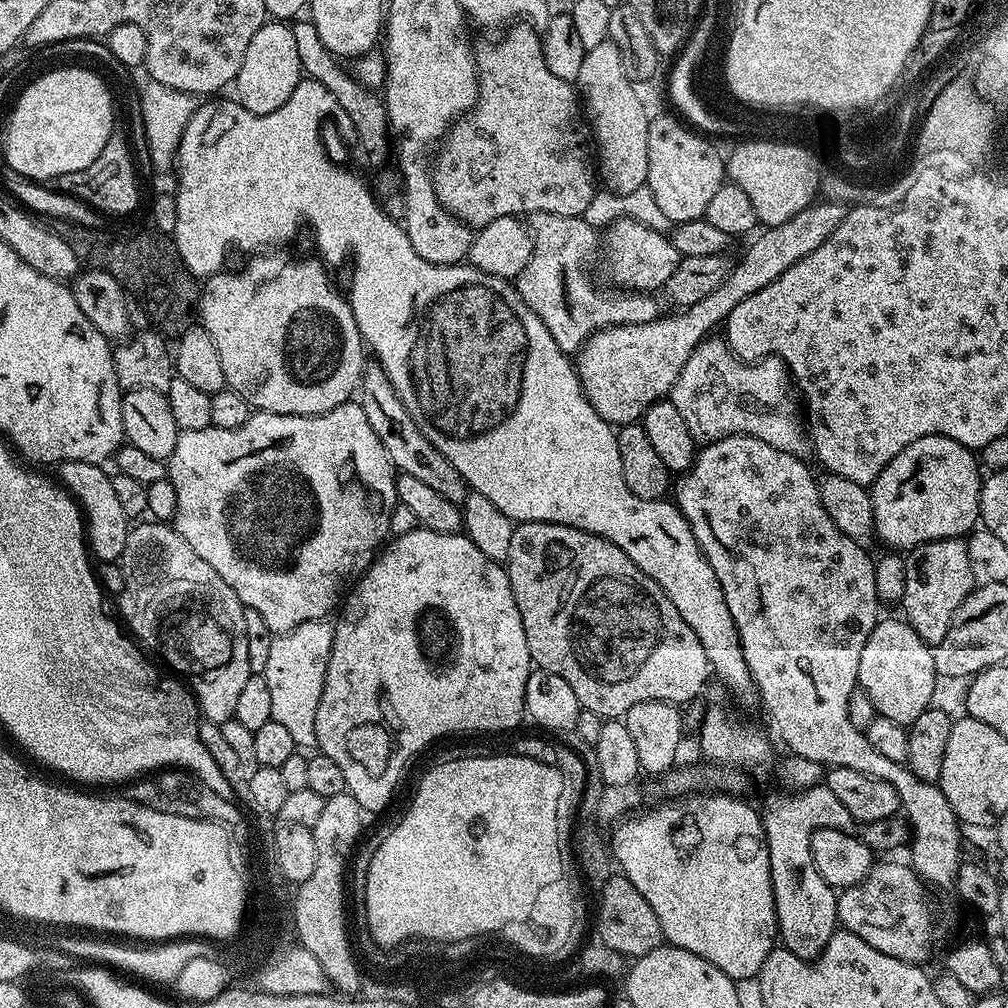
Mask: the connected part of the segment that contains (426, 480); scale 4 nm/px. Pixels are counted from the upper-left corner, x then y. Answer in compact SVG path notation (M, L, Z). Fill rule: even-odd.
M379 362L365 363L362 377L363 392L362 403L366 410L366 418L370 418L374 434L378 434L382 446L386 446L386 454L391 458L393 468L410 474L413 478L419 478L425 486L432 487L447 501L463 505L470 491L467 482L462 478L462 474L458 474L458 470L454 470L454 466L450 466L450 462L446 462L446 458L434 446L434 442L430 442L430 438L426 438L422 430L418 430L414 418L410 418L406 406L402 406L402 398L398 398L394 386L390 384L390 378L386 378Z

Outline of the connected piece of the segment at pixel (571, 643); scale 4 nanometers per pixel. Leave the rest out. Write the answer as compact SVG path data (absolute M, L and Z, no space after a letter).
M525 520L517 523L510 534L510 554L506 561L506 571L510 590L514 594L514 602L518 606L518 614L522 618L522 626L526 630L526 646L530 650L530 658L536 668L546 670L550 674L558 674L558 678L564 679L570 690L574 690L574 695L578 698L581 709L586 712L593 712L605 718L623 718L626 710L630 706L638 706L638 702L650 702L651 700L665 700L667 704L685 706L704 688L708 676L710 680L710 669L706 650L702 650L702 642L698 642L698 634L686 626L686 621L682 619L682 614L678 614L678 606L666 598L662 586L654 582L614 542L610 542L601 536L590 534L586 530L571 528L565 524L547 524L546 522L534 522Z

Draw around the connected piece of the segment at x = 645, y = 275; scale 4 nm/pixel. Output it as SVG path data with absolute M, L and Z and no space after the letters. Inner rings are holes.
M622 216L607 225L602 236L602 256L608 259L608 276L616 283L613 285L617 289L645 294L655 293L655 288L656 291L663 289L682 259L665 233L646 226L640 220L631 220L629 216Z

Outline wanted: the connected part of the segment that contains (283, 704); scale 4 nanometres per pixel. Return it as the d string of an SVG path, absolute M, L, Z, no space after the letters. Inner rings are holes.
M327 619L307 620L294 630L273 635L270 658L266 670L266 686L270 686L270 710L272 719L282 722L294 738L297 749L316 748L314 718L318 702L322 698L322 686L326 682L326 670L330 662L330 650L334 646L335 627Z

